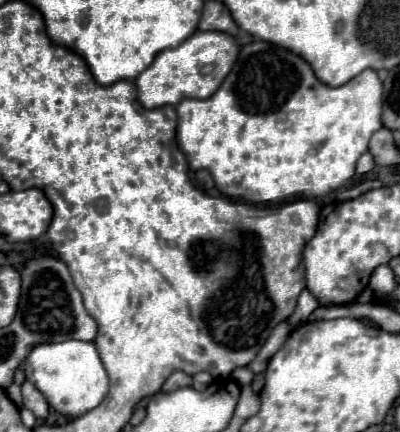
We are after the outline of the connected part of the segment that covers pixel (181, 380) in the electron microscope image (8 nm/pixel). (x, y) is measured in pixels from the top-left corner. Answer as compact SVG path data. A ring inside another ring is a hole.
M174 372L174 374L164 382L162 390L164 390L164 392L170 392L170 390L178 390L178 388L190 386L190 384L192 384L192 378L190 378L188 374L184 374L184 372Z

